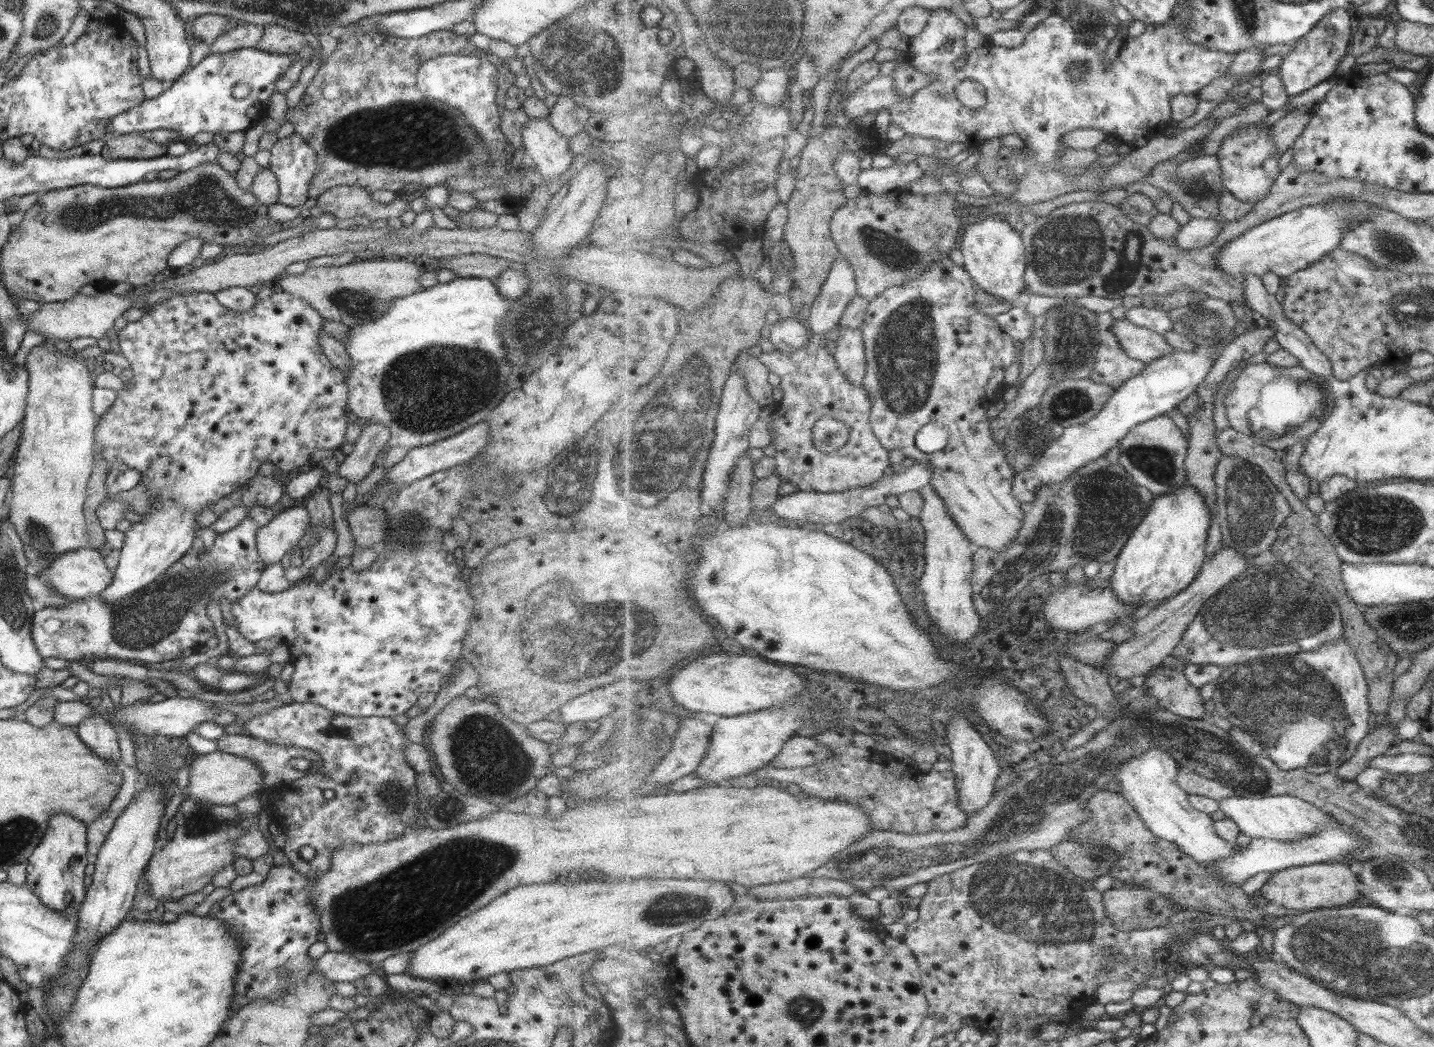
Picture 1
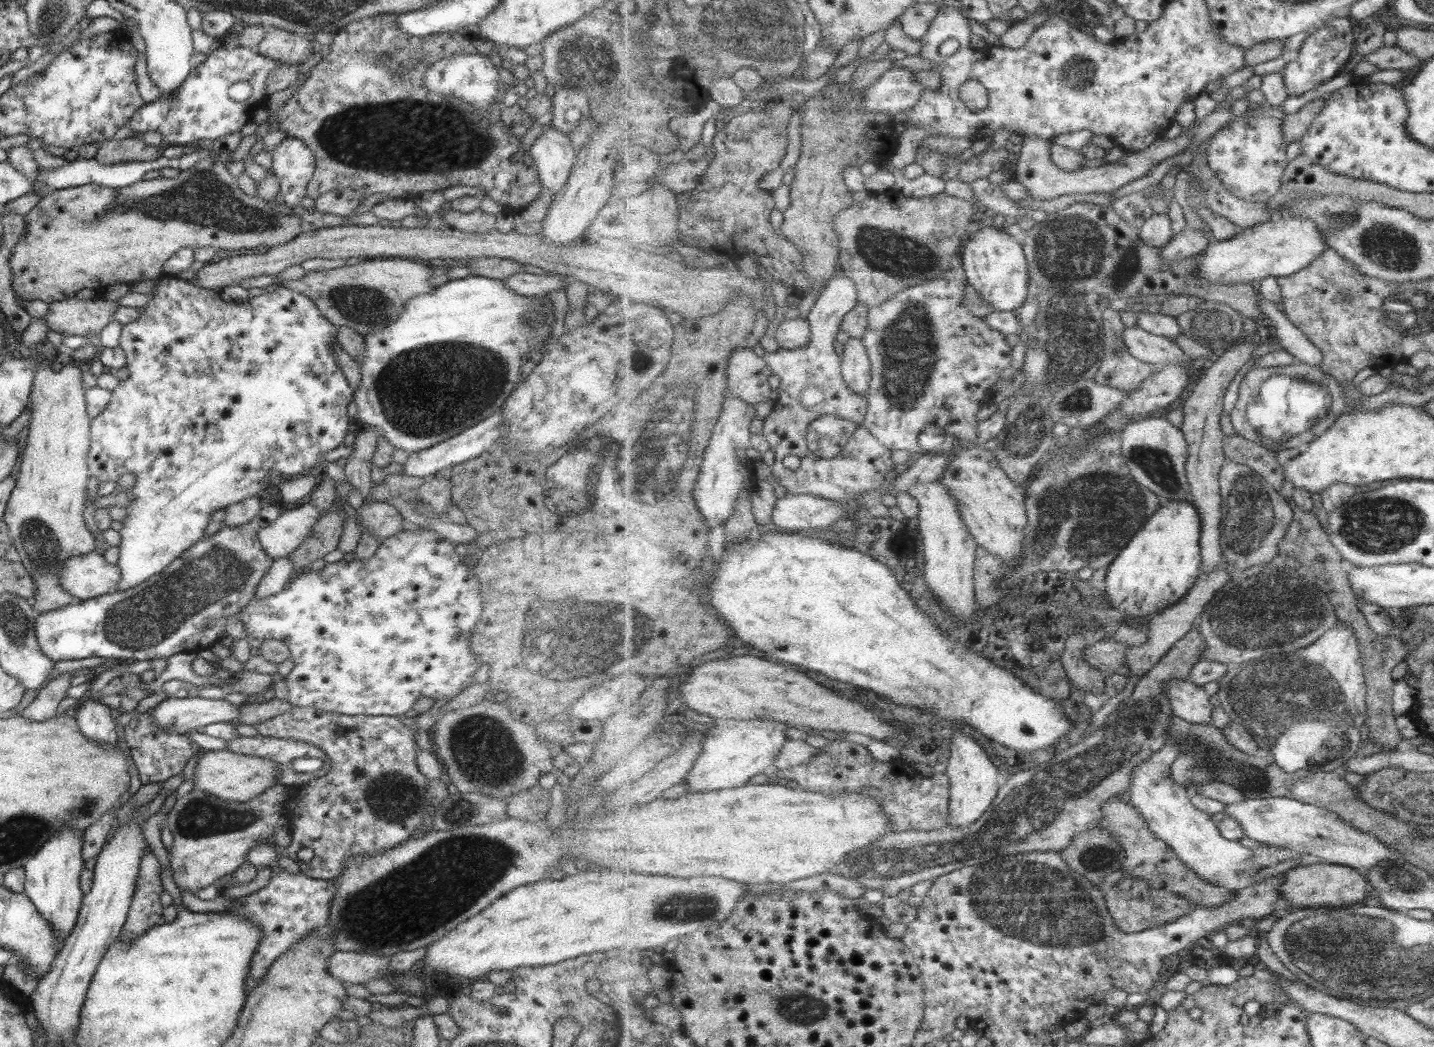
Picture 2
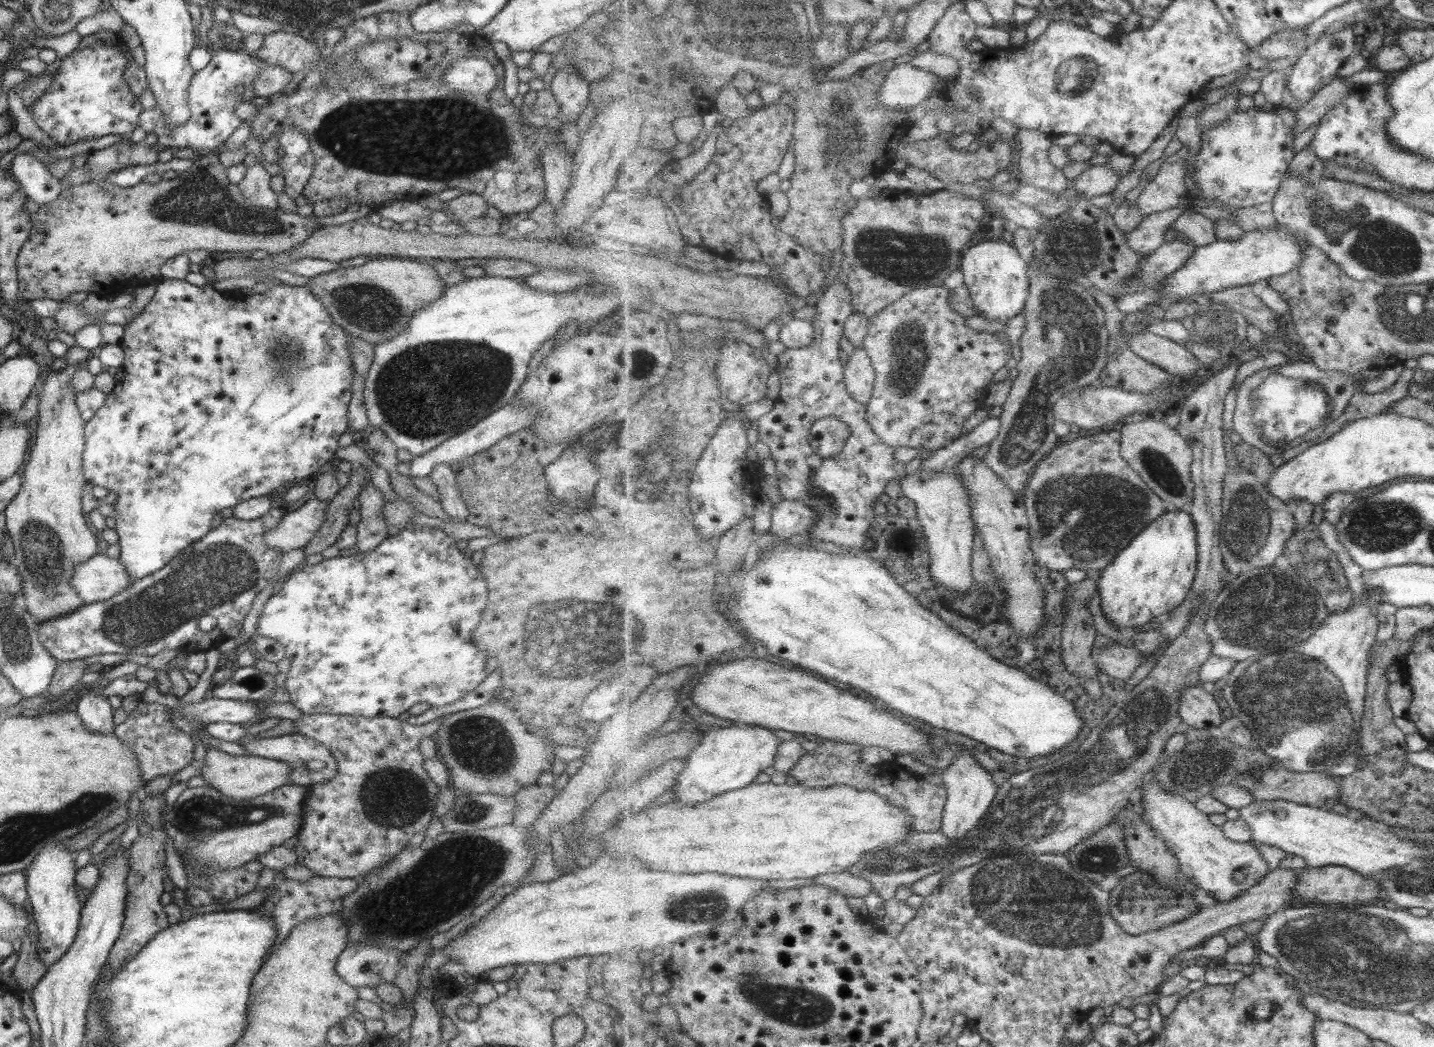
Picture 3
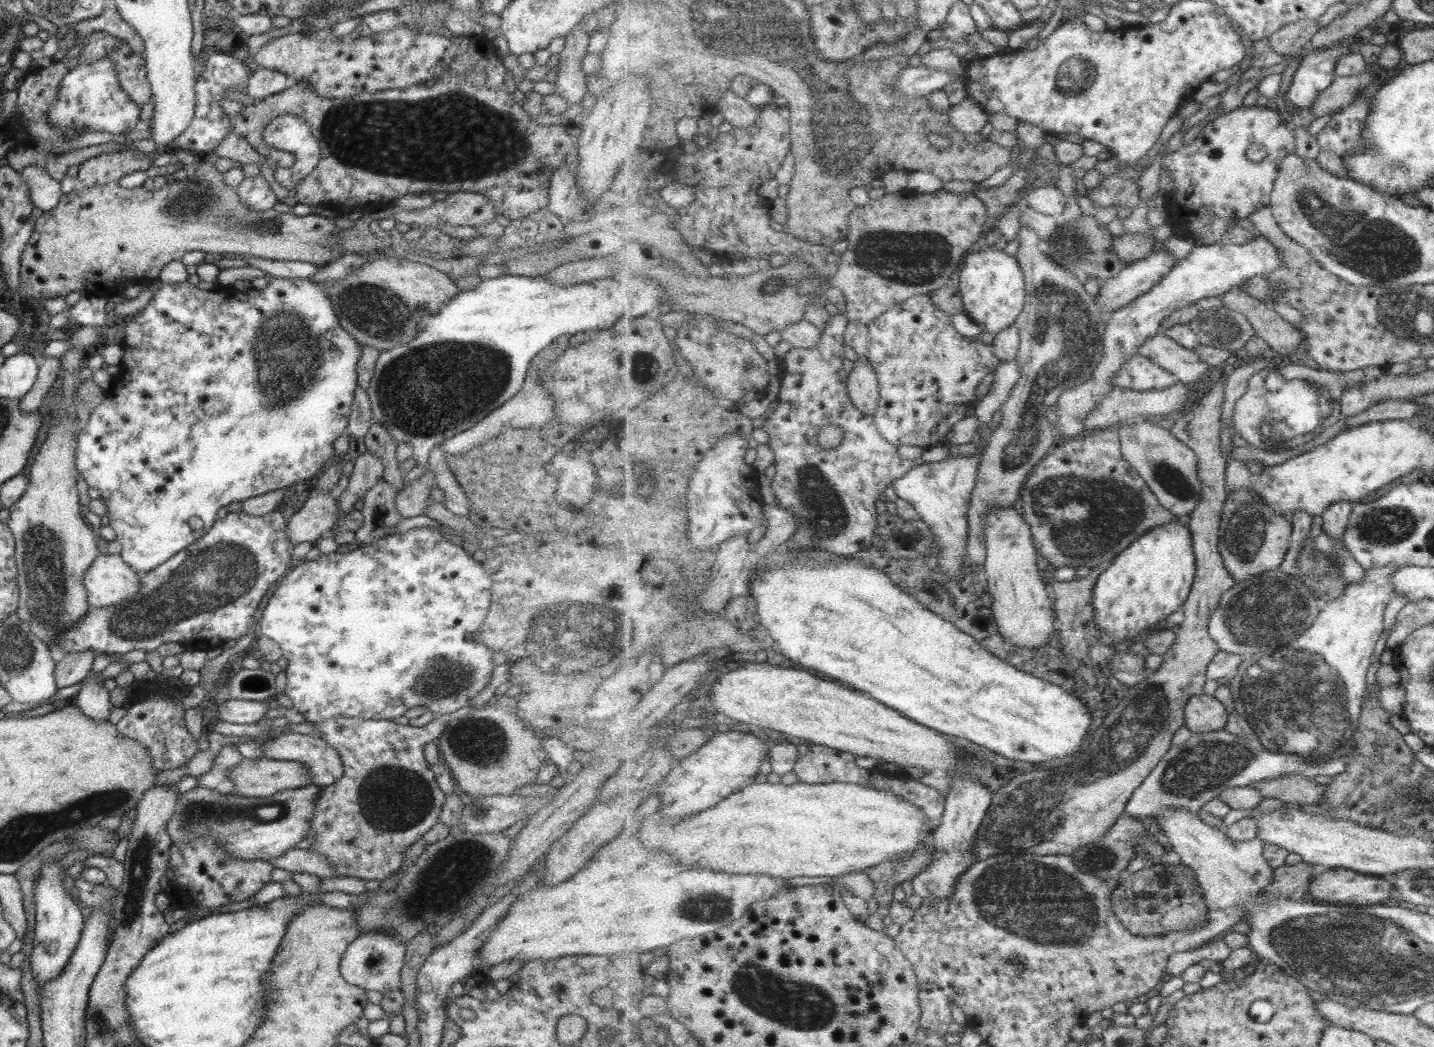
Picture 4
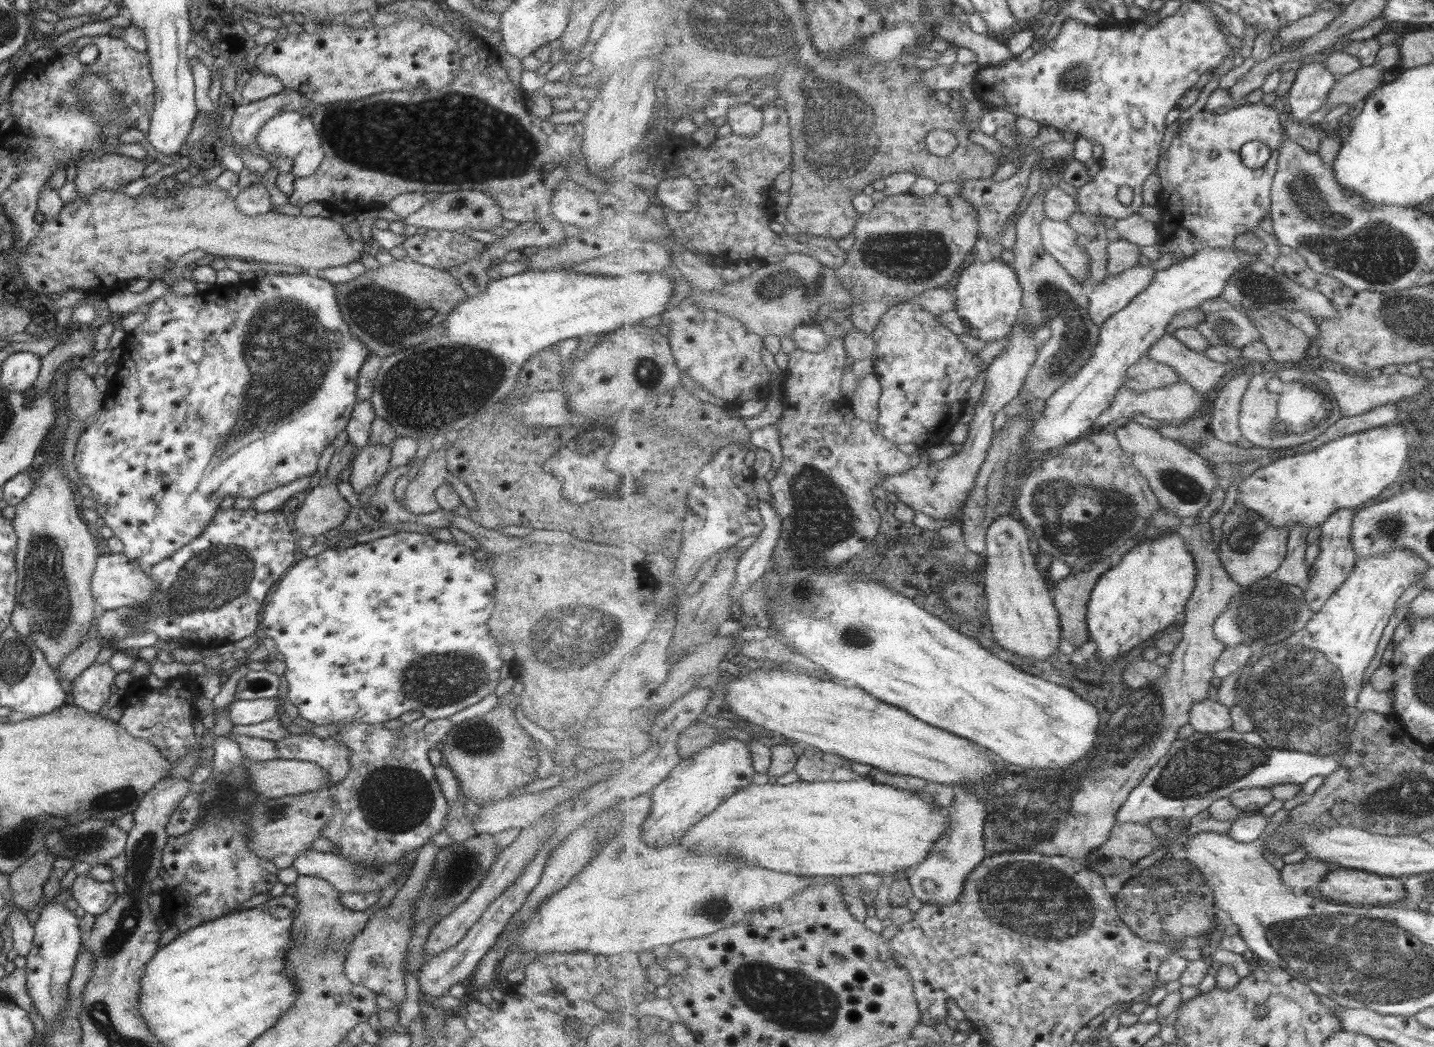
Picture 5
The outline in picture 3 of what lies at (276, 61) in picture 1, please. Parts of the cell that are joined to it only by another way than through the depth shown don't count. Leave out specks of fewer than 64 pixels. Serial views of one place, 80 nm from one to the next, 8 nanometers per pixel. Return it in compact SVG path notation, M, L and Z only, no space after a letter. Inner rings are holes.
M241 48L237 52L231 50L215 50L210 52L210 60L206 66L193 73L188 88L189 119L179 127L165 127L161 110L155 106L144 110L137 117L137 127L143 128L146 134L157 137L153 151L159 153L163 149L177 150L190 148L194 153L213 150L223 143L237 126L244 122L234 115L237 104L249 102L253 98L252 80L264 65ZM241 86L243 92L238 95L235 88Z

